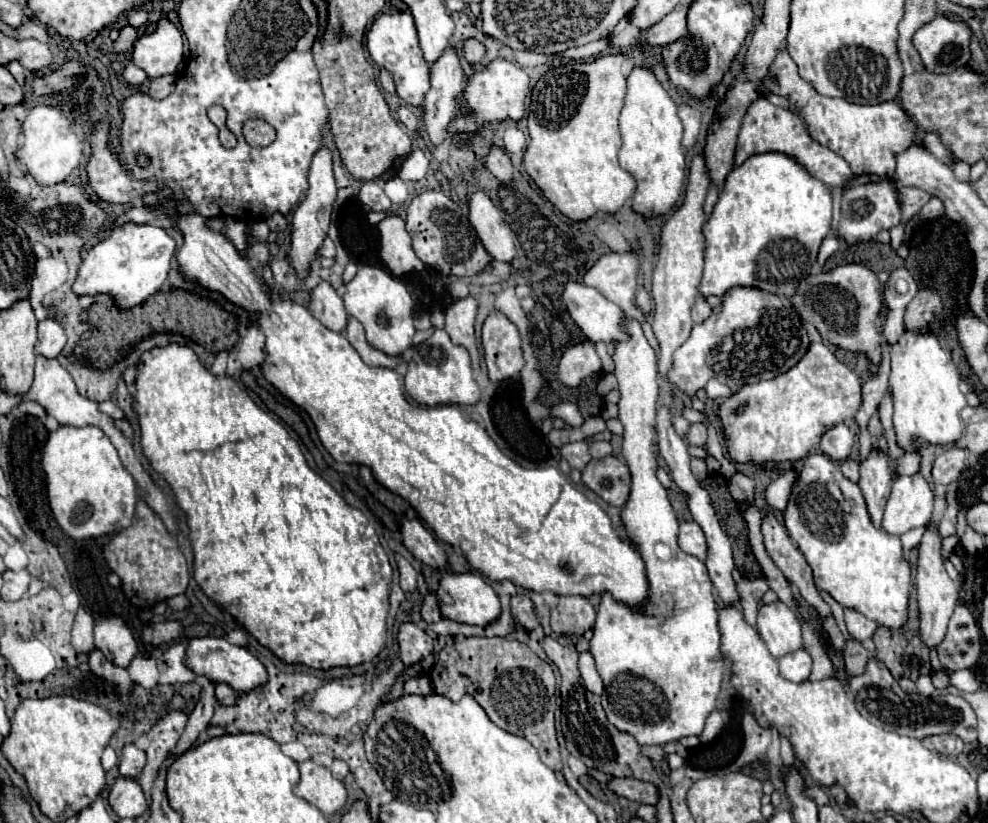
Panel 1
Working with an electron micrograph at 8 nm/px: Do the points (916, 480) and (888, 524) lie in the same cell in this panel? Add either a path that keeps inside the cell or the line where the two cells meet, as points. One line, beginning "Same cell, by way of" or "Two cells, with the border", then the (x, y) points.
Same cell, by way of (915, 494), (898, 520)

